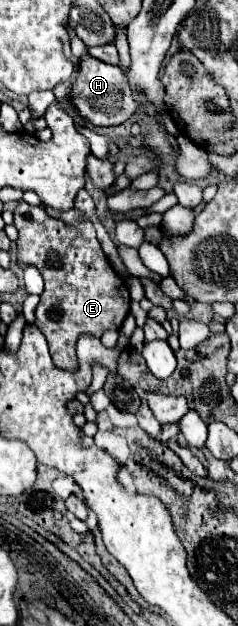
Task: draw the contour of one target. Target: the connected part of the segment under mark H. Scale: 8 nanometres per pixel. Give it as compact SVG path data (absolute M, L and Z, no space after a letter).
M81 55L79 59L79 71L75 73L75 79L69 89L69 99L77 113L95 127L113 127L125 123L135 111L137 103L133 99L133 89L127 83L127 75L119 65L103 63L91 55Z

